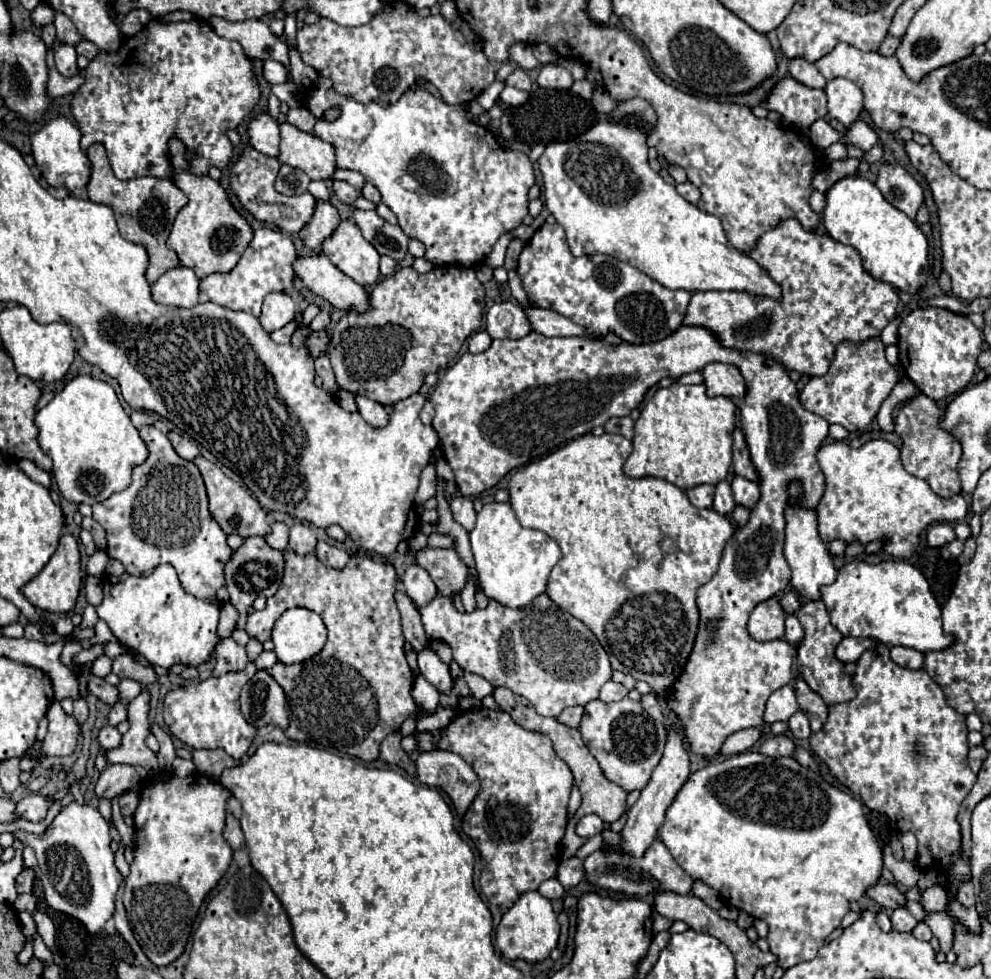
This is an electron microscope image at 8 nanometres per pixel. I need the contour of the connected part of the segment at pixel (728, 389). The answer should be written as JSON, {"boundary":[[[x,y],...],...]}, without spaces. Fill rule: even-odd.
{"boundary":[[[707,364],[701,372],[705,376],[705,386],[709,396],[735,396],[743,398],[747,394],[747,384],[733,364]]]}

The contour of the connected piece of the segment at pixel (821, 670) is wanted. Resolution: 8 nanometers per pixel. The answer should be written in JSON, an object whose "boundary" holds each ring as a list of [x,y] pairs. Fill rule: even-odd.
{"boundary":[[[811,600],[805,602],[797,614],[799,622],[805,628],[805,640],[797,648],[797,664],[799,664],[799,674],[803,680],[809,684],[813,692],[817,692],[825,704],[839,704],[839,702],[849,702],[855,698],[855,688],[851,684],[851,676],[845,672],[845,664],[835,658],[835,648],[843,640],[843,634],[833,628],[829,622],[829,612],[821,600]]]}

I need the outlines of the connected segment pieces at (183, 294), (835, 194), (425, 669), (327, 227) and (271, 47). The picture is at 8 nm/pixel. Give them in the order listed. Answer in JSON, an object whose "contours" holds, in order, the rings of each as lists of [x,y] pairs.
{"contours":[[[[177,266],[165,272],[153,286],[153,300],[165,306],[193,308],[199,304],[199,278],[191,268]]],[[[845,176],[827,190],[823,224],[829,236],[859,252],[863,268],[881,282],[907,294],[915,294],[927,282],[929,244],[925,232],[907,214],[891,206],[879,188],[859,176]]],[[[431,646],[425,648],[425,652],[419,652],[419,670],[421,670],[423,678],[437,688],[437,692],[441,692],[441,694],[451,692],[453,680],[449,674],[449,666],[439,660],[439,656],[431,650]]],[[[317,202],[313,220],[299,232],[299,236],[307,248],[311,248],[315,254],[321,254],[323,240],[335,232],[339,222],[339,212],[331,202]]],[[[211,18],[209,24],[219,36],[237,40],[245,48],[245,54],[249,58],[285,60],[285,66],[289,66],[287,44],[281,38],[277,38],[265,22],[259,22],[259,20],[229,22],[225,18]]]]}

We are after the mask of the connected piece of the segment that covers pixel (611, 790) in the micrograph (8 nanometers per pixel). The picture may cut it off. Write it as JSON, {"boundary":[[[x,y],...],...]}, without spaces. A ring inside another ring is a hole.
{"boundary":[[[495,688],[495,692],[493,692],[493,696],[495,696],[495,700],[497,700],[497,704],[507,712],[507,714],[511,714],[513,712],[513,720],[521,726],[521,728],[525,728],[525,730],[533,730],[533,732],[541,732],[541,734],[545,734],[545,736],[549,736],[551,738],[551,742],[553,742],[553,748],[555,748],[555,752],[557,752],[557,756],[571,768],[571,772],[573,772],[573,776],[575,776],[575,786],[579,788],[579,792],[581,792],[581,796],[583,796],[583,804],[581,804],[581,808],[577,810],[577,814],[573,816],[571,820],[568,821],[565,831],[565,836],[562,840],[562,859],[571,858],[576,855],[578,849],[585,843],[585,839],[577,836],[575,833],[575,826],[579,821],[581,816],[585,816],[585,812],[593,812],[593,814],[597,814],[597,816],[601,816],[601,820],[603,822],[615,822],[615,820],[619,820],[621,818],[621,814],[625,812],[625,804],[627,804],[627,792],[621,788],[621,786],[617,786],[615,782],[611,782],[611,780],[607,780],[605,778],[605,774],[603,774],[603,770],[599,768],[599,762],[595,760],[595,756],[587,750],[587,746],[585,746],[585,742],[581,740],[581,734],[579,734],[579,730],[575,730],[575,728],[569,728],[569,726],[565,726],[565,724],[561,724],[557,718],[545,718],[545,716],[539,716],[537,712],[535,712],[535,708],[527,702],[527,700],[523,700],[523,698],[519,698],[519,696],[515,696],[515,694],[511,694],[507,688]]]}

